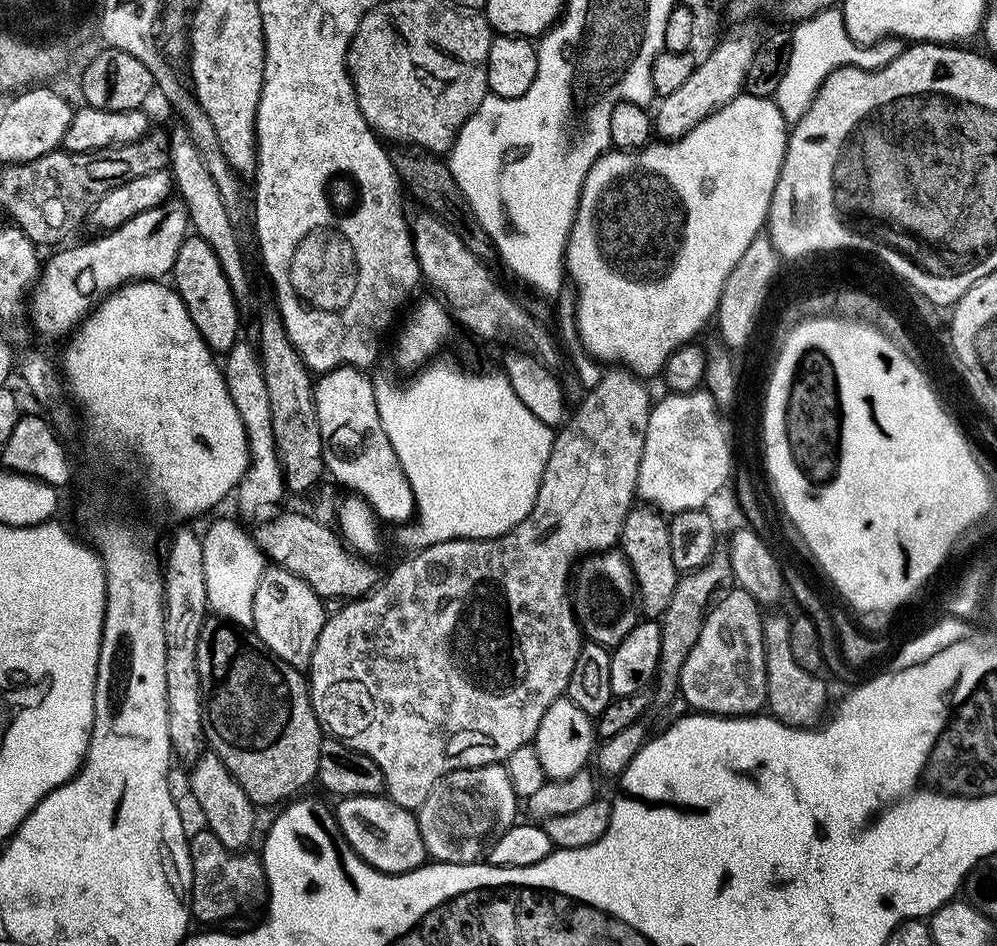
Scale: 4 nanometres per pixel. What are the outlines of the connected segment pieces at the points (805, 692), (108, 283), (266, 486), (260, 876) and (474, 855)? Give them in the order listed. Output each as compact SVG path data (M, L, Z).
M787 615L767 617L764 620L764 657L766 658L766 694L768 695L766 708L771 715L784 724L795 728L807 728L815 725L825 715L824 707L828 704L828 688L819 680L821 677L817 673L802 670L802 666L794 662L794 654L790 654L791 625L792 621Z
M169 203L165 208L148 209L144 213L130 217L119 228L98 235L100 237L97 240L88 240L85 244L74 245L73 248L61 247L56 250L61 250L61 252L54 253L49 260L45 259L40 275L30 292L33 326L44 336L60 336L63 332L71 333L74 325L83 321L85 315L93 311L99 301L121 288L123 284L138 280L160 280L167 277L174 266L174 258L178 258L178 246L182 246L182 242L190 232L187 210L184 209L183 203L175 203Z
M238 342L222 360L222 371L226 390L230 390L230 398L234 402L234 410L238 410L242 418L243 429L246 430L248 448L248 469L237 484L234 501L239 512L251 522L263 523L275 515L273 509L283 496L286 496L284 486L284 471L281 469L277 456L277 446L274 442L273 416L270 414L270 394L266 390L266 378L262 374L260 353L245 342Z
M207 830L191 833L188 853L192 863L190 916L193 921L201 920L204 926L216 926L219 920L232 920L267 901L268 879L259 855L252 853L251 856L248 850L231 852Z
M504 764L459 768L446 774L432 786L426 802L415 813L428 856L441 864L483 861L497 838L517 823L516 803L518 797Z

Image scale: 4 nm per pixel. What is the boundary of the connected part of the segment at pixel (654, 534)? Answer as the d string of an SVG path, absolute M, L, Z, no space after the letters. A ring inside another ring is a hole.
M634 506L623 523L618 546L634 574L641 613L648 618L661 617L670 604L670 598L676 594L680 577L671 557L667 519L651 507Z

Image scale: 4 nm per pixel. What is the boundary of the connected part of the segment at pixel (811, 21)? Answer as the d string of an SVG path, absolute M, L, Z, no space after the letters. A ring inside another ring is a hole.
M837 7L825 8L815 15L799 21L791 31L792 42L789 65L774 97L785 123L794 125L812 105L818 89L833 70L841 67L878 69L888 65L904 52L905 43L899 37L888 37L872 45L858 45L845 28L844 14Z

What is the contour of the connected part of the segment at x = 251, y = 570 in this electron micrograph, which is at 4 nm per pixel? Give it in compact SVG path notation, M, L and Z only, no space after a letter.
M220 520L217 522L216 525L213 526L212 529L209 530L208 533L203 533L202 536L203 542L204 542L204 561L206 562L206 590L208 591L208 606L209 609L217 617L223 618L233 624L239 624L248 626L251 625L252 618L251 618L251 611L253 609L253 603L254 603L254 592L252 591L254 588L256 588L260 582L261 579L263 579L266 576L266 569L264 570L264 564L266 565L266 557L263 552L260 551L260 548L257 544L255 544L255 541L253 540L253 537L251 535L248 536L246 533L243 532L242 529L239 528L236 524L231 524L228 520Z

